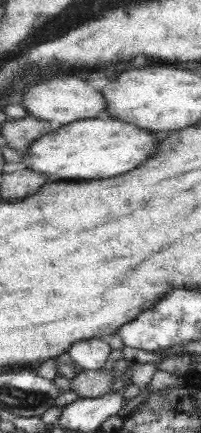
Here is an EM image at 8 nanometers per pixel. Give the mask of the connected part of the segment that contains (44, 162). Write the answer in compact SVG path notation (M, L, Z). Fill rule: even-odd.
M98 116L90 119L76 120L64 126L54 126L47 134L40 136L33 143L29 144L25 154L29 155L29 166L21 166L35 173L41 173L47 177L47 181L80 181L108 179L112 176L119 176L123 172L129 172L143 164L149 156L153 156L159 140L153 132L142 129L133 124L123 124L121 120L115 120L109 116Z

